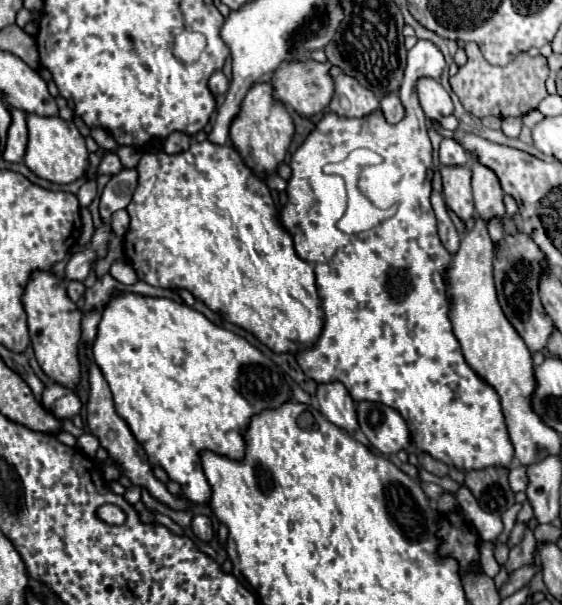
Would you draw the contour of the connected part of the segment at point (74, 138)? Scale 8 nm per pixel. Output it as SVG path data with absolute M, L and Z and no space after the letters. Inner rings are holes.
M26 115L28 121L28 147L24 155L26 167L40 179L52 181L56 185L68 185L84 177L88 171L88 149L84 137L74 123L68 123L60 117L38 117Z

